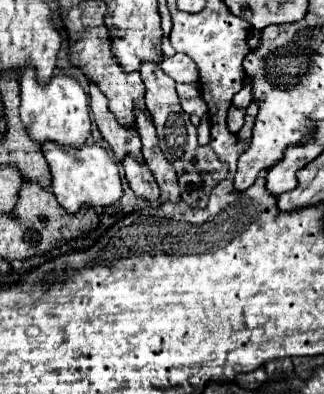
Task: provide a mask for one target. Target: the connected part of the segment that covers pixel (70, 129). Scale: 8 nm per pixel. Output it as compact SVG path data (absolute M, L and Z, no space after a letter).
M26 68L20 80L20 118L32 140L38 144L56 142L68 148L82 148L90 136L90 108L88 96L82 86L64 74L54 76L48 84L40 86L36 80L36 72Z

